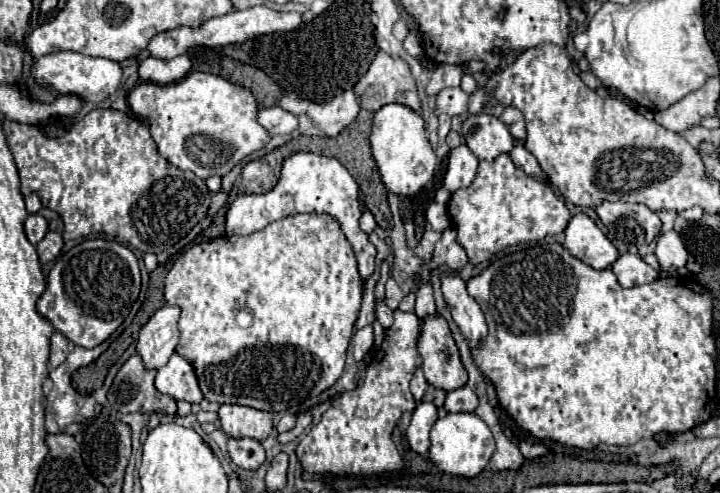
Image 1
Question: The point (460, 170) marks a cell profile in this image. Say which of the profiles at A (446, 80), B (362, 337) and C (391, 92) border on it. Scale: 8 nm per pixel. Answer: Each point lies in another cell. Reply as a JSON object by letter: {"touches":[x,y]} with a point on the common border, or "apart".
{"A":"apart","B":"apart","C":"apart"}

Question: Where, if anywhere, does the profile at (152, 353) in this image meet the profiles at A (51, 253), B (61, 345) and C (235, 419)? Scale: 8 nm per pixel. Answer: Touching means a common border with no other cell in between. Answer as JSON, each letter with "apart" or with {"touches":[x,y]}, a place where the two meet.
{"A":"apart","B":"apart","C":"apart"}

